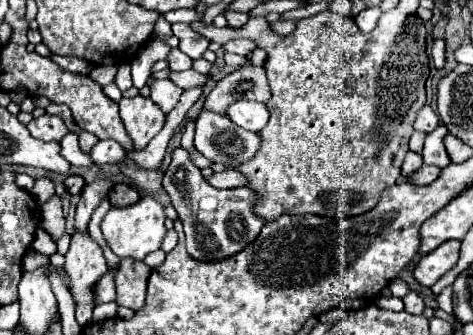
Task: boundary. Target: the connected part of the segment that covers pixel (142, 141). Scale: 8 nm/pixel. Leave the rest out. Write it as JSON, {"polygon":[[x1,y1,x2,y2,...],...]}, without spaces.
{"polygon":[[121,98,119,110,127,134,133,142,133,150,143,150,165,124,165,114,161,108,157,108,157,104,153,104,151,98]]}

